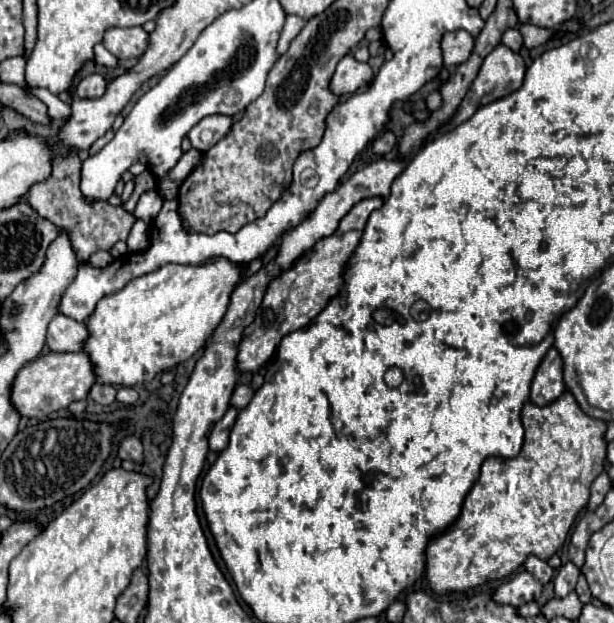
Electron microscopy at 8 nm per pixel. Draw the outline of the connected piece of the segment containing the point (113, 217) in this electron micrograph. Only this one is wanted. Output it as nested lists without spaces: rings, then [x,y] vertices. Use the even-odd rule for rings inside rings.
[[[76,151],[58,153],[52,159],[52,173],[46,181],[40,181],[28,189],[24,195],[24,201],[44,219],[52,221],[58,229],[68,233],[70,245],[76,253],[76,259],[80,263],[86,263],[88,257],[100,249],[112,249],[116,241],[126,241],[132,225],[136,223],[136,217],[122,207],[110,205],[102,199],[88,199],[80,191],[80,171],[82,171],[82,159]]]

